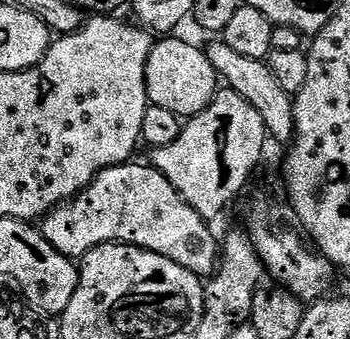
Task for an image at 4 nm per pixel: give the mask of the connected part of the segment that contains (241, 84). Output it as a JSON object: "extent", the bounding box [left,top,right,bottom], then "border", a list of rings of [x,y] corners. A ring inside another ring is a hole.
{"extent":[207,42,296,145],"border":[[[217,42],[210,48],[207,48],[207,55],[211,66],[218,74],[222,81],[227,83],[228,91],[239,94],[247,102],[251,102],[251,106],[255,106],[255,110],[259,110],[259,116],[263,118],[266,133],[275,141],[288,145],[292,143],[296,135],[296,124],[294,122],[294,99],[283,90],[276,81],[275,74],[272,74],[268,63],[264,60],[256,60],[255,58],[243,58],[243,54],[238,54],[236,50],[231,50],[231,46],[227,46],[223,42]]]}

